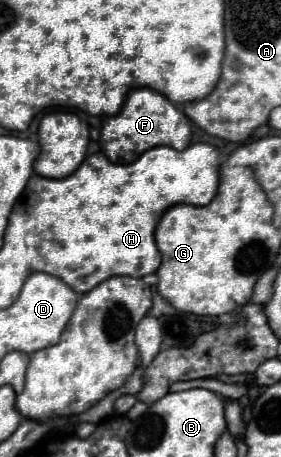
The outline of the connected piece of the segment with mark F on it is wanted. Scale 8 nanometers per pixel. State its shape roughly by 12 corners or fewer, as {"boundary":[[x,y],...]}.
{"boundary":[[133,88],[103,122],[117,164],[153,146],[187,148],[187,116],[159,92]]}

